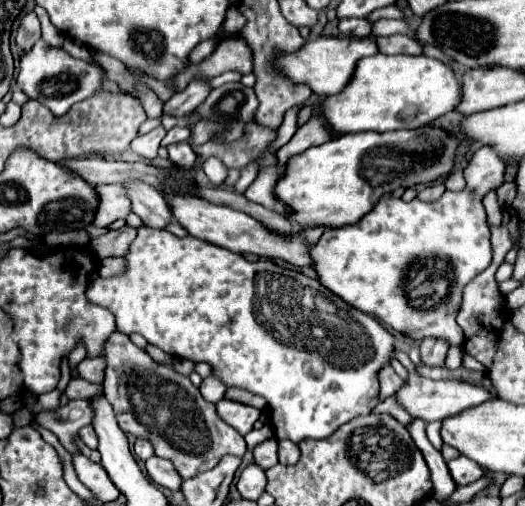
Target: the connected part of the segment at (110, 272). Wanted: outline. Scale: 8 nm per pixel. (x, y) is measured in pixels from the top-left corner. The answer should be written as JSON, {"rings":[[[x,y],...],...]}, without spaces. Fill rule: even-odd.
{"rings":[[[110,257],[100,261],[98,273],[102,277],[119,275],[125,270],[125,259],[123,257]]]}

